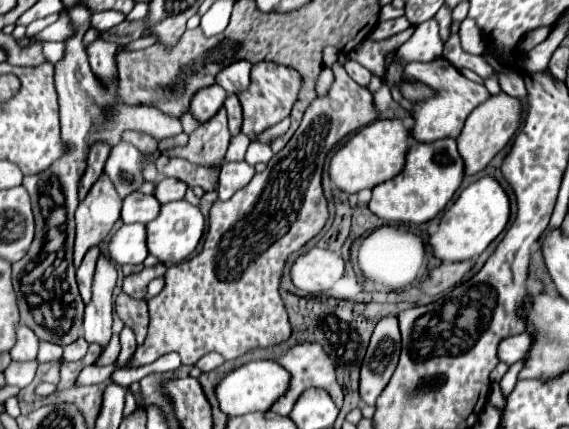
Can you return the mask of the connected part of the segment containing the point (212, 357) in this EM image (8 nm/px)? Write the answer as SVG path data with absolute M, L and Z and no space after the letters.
M208 352L208 354L204 354L204 358L200 358L200 362L198 362L196 366L198 366L202 372L210 372L210 370L218 368L222 362L224 362L224 358L222 358L220 354Z

